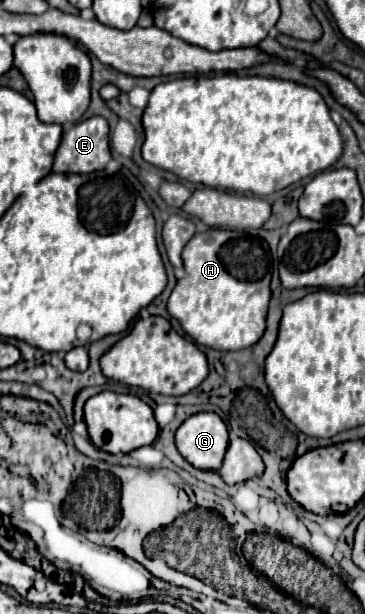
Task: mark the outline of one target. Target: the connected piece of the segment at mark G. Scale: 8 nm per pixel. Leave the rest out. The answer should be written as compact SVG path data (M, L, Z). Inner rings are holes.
M216 413L190 415L176 431L180 455L202 471L218 471L228 449L226 423Z

